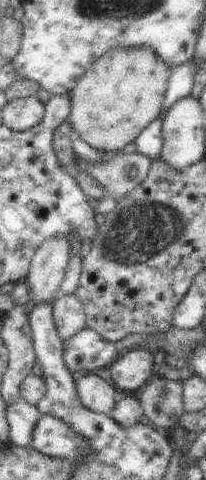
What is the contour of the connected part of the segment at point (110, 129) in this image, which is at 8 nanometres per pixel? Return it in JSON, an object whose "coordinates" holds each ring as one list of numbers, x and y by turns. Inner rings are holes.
{"coordinates":[[112,49,104,59,98,59,90,67,88,73,80,80,76,89,71,93,73,108,70,121,82,140,101,152,122,151,138,138,161,117,162,101,168,87,170,69,168,64,160,61,160,55,154,49]]}

